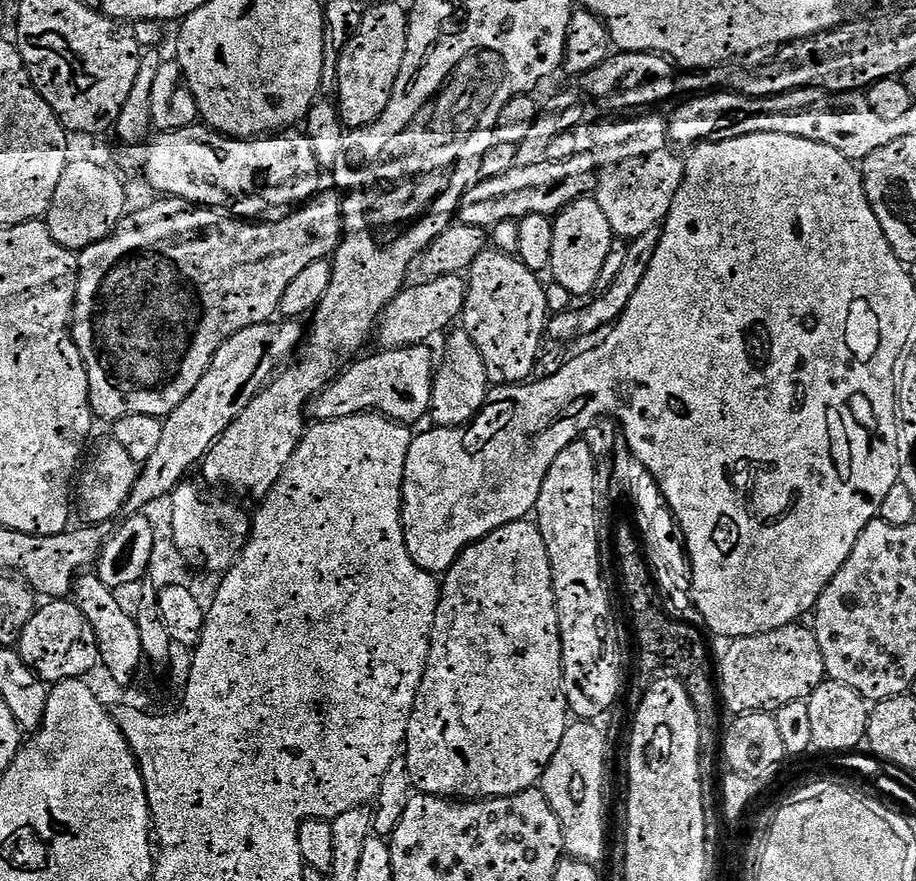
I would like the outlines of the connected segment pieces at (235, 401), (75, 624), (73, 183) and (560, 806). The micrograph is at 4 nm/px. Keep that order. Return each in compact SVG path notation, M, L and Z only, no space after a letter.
M276 318L260 319L237 327L231 335L220 341L220 349L214 354L206 374L202 374L198 386L194 386L187 398L169 411L172 413L164 420L162 440L158 446L154 446L154 452L139 469L136 484L131 490L133 497L141 496L141 501L147 502L171 493L185 479L188 468L203 461L209 448L224 435L225 428L236 419L245 403L285 363L284 356L291 357L294 349L305 339L306 332L302 324L300 328L299 319L284 318L281 324L272 320Z
M52 598L41 603L31 618L26 622L26 626L18 634L18 651L37 673L48 674L51 668L64 668L69 664L72 668L88 668L95 660L98 660L97 639L95 636L95 626L90 622L90 618L83 612L79 603L75 599Z
M84 148L80 153L69 155L66 170L62 170L62 178L58 182L58 190L54 190L54 198L46 209L46 223L56 236L56 241L66 248L83 249L93 240L101 240L108 235L126 215L128 204L128 188L124 185L124 176L120 173L120 164L112 157L108 148Z
M594 721L569 723L554 758L542 773L544 793L564 827L565 853L573 859L598 862L604 854L604 767L608 764L608 747L607 731Z

